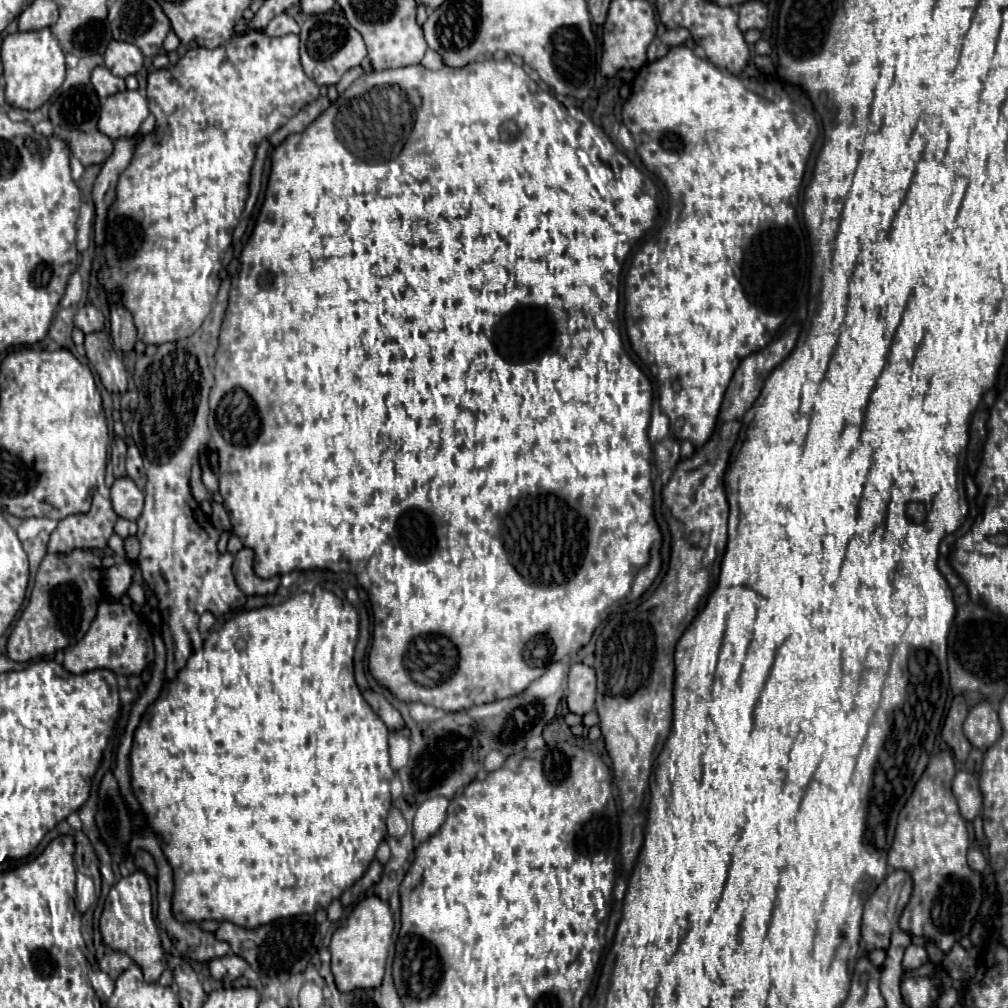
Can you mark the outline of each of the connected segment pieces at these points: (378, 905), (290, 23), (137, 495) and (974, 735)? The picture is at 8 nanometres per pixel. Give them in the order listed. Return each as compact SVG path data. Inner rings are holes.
M368 896L356 904L346 924L334 932L330 942L332 974L340 992L350 992L354 988L376 988L382 984L388 948L392 942L392 930L392 914L384 900L380 900L378 896Z
M280 14L270 20L270 24L264 28L268 36L284 36L284 34L300 34L300 24L290 14Z
M118 478L110 490L112 506L118 516L138 520L144 508L144 494L130 478Z
M980 702L970 710L964 722L964 734L970 744L982 752L986 752L1000 738L998 712L990 706L990 702Z

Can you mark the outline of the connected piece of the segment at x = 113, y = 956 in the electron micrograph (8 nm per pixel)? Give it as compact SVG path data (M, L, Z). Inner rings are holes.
M109 951L99 961L101 970L107 972L114 980L132 964L132 960L126 954L117 951Z

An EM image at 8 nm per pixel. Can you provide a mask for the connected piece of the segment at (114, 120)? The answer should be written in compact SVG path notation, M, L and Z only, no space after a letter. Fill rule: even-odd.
M124 90L106 98L98 120L98 130L112 140L128 138L138 132L148 114L146 98L138 90Z

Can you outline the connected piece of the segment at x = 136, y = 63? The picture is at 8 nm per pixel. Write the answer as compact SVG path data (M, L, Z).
M112 40L104 54L106 68L114 76L120 76L120 78L136 74L142 68L142 62L144 62L142 52L134 44L128 44L128 42Z

